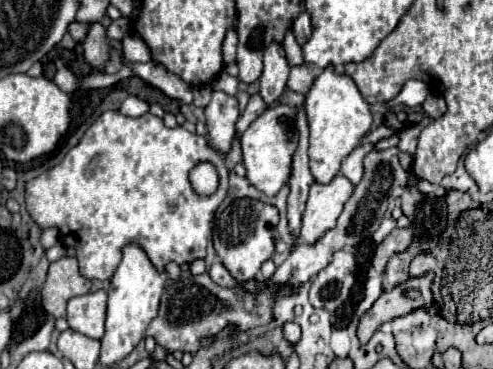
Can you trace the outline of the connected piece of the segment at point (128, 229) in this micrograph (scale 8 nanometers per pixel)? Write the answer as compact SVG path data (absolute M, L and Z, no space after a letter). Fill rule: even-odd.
M105 111L105 113L85 131L85 135L83 135L83 139L79 141L79 145L73 147L57 167L45 171L43 175L39 175L37 179L33 179L33 181L27 183L27 195L25 195L25 199L27 199L27 211L29 211L31 217L39 223L41 229L59 227L59 231L61 231L61 237L59 237L61 243L63 243L65 247L75 247L75 249L77 249L79 269L81 269L81 275L83 275L83 277L87 277L87 279L111 279L113 271L117 269L117 263L121 261L121 247L127 245L127 243L131 243L131 241L139 243L139 245L145 249L145 253L149 255L149 259L153 261L153 265L155 265L159 271L163 271L163 267L165 267L169 261L175 261L175 263L183 265L183 263L193 263L195 259L203 259L203 257L205 257L207 241L209 241L209 237L211 237L213 215L215 215L219 203L225 199L225 195L227 195L227 167L225 167L225 163L223 163L223 155L221 155L219 151L215 151L215 149L207 143L205 137L199 137L197 133L189 133L189 131L183 129L183 127L169 129L169 127L163 125L163 119L159 119L159 117L151 115L151 113L145 113L145 115L137 117L137 119L131 119L131 117L121 115L119 111ZM201 161L213 163L213 165L217 167L217 171L219 171L219 177L221 177L219 189L217 189L217 193L211 195L211 197L199 197L199 195L191 189L191 183L189 183L189 171L191 171L197 163L201 163Z

